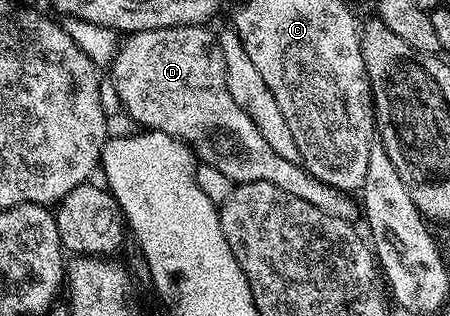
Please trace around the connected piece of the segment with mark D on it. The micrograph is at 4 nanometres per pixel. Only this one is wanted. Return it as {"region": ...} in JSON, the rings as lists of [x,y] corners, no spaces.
{"region":[[[193,24],[129,33],[119,43],[114,62],[108,68],[121,111],[126,111],[143,129],[162,132],[168,138],[181,142],[187,149],[194,148],[201,163],[216,166],[216,170],[220,170],[220,174],[232,182],[272,182],[272,186],[280,186],[280,190],[296,194],[296,198],[304,198],[304,202],[312,202],[316,210],[324,210],[324,214],[332,214],[332,218],[357,221],[357,216],[358,219],[360,216],[359,205],[355,201],[353,204],[350,201],[353,199],[347,193],[320,182],[301,163],[293,164],[288,162],[288,158],[280,158],[280,154],[276,154],[268,142],[264,142],[260,130],[256,130],[256,122],[252,122],[252,118],[248,118],[248,114],[236,106],[236,98],[228,94],[224,54],[218,45],[217,35],[213,31],[210,33],[210,30],[209,27]]]}

